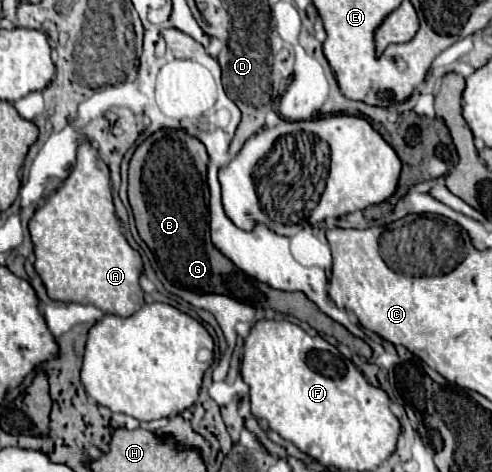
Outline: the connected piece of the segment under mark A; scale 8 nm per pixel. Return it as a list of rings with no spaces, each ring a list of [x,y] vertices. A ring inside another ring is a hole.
[[[82,142],[78,146],[78,158],[72,168],[72,174],[66,178],[62,188],[52,198],[48,198],[48,202],[42,208],[36,210],[36,214],[28,222],[28,228],[32,234],[36,254],[34,268],[42,276],[42,282],[52,300],[92,304],[106,314],[122,318],[132,316],[144,306],[144,292],[138,284],[138,278],[142,274],[142,258],[126,242],[120,230],[120,220],[116,218],[112,204],[110,170],[100,158],[98,150],[94,150],[88,142]]]

